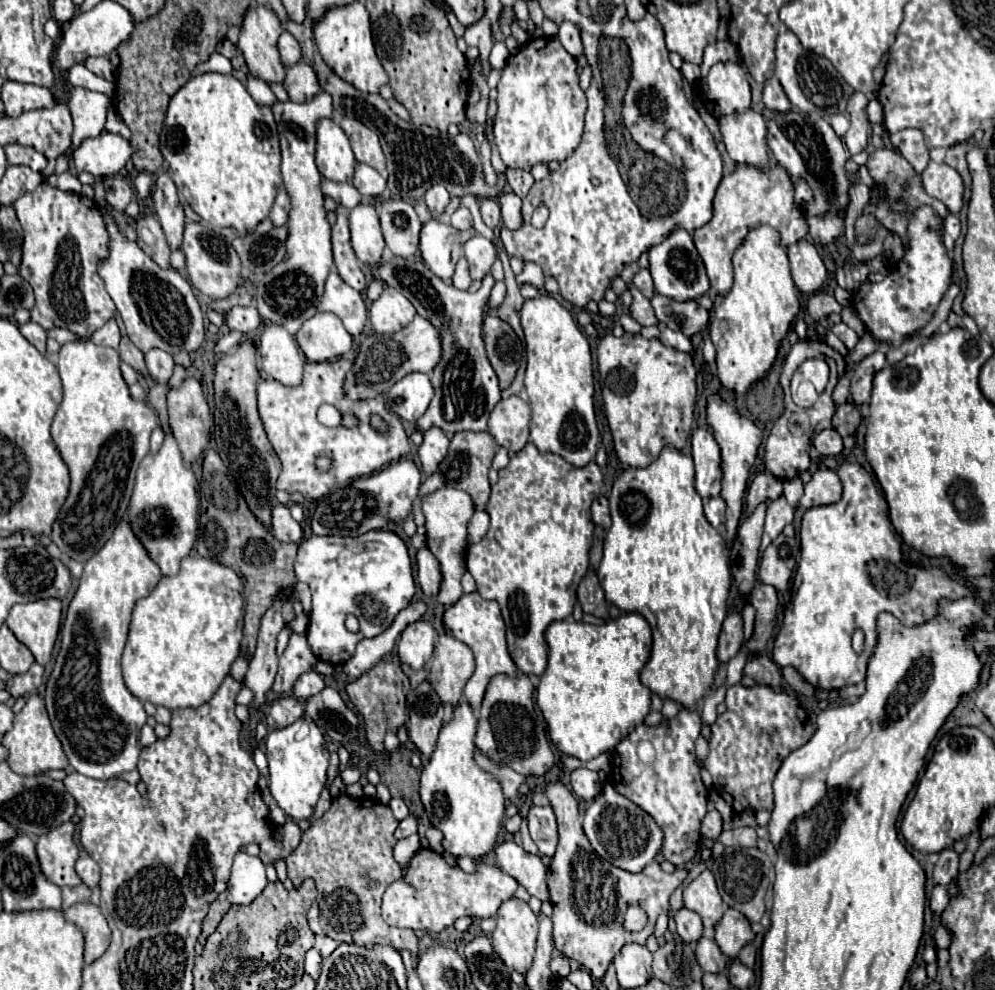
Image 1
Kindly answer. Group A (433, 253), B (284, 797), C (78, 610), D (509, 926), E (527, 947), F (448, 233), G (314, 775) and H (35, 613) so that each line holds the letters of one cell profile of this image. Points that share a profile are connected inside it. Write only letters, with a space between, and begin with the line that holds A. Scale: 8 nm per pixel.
A F
B G
C
D E
H

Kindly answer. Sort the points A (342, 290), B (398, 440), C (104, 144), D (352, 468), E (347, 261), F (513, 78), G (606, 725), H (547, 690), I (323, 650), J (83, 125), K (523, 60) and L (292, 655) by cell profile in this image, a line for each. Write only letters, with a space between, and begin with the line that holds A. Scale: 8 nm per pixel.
A
B D
C
E
F K
G H
I
J
L

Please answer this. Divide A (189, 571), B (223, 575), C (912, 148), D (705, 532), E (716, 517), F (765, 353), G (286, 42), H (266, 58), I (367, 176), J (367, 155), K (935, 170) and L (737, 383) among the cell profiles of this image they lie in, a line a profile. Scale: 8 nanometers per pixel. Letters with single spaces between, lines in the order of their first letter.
A B
C
D
E
F L
G
H
I
J
K

